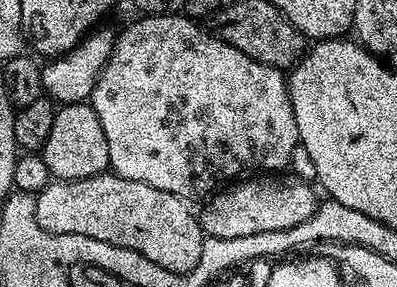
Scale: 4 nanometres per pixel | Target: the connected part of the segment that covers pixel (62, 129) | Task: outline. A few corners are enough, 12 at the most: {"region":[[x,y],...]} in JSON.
{"region":[[90,103],[56,111],[41,155],[55,180],[110,169]]}

